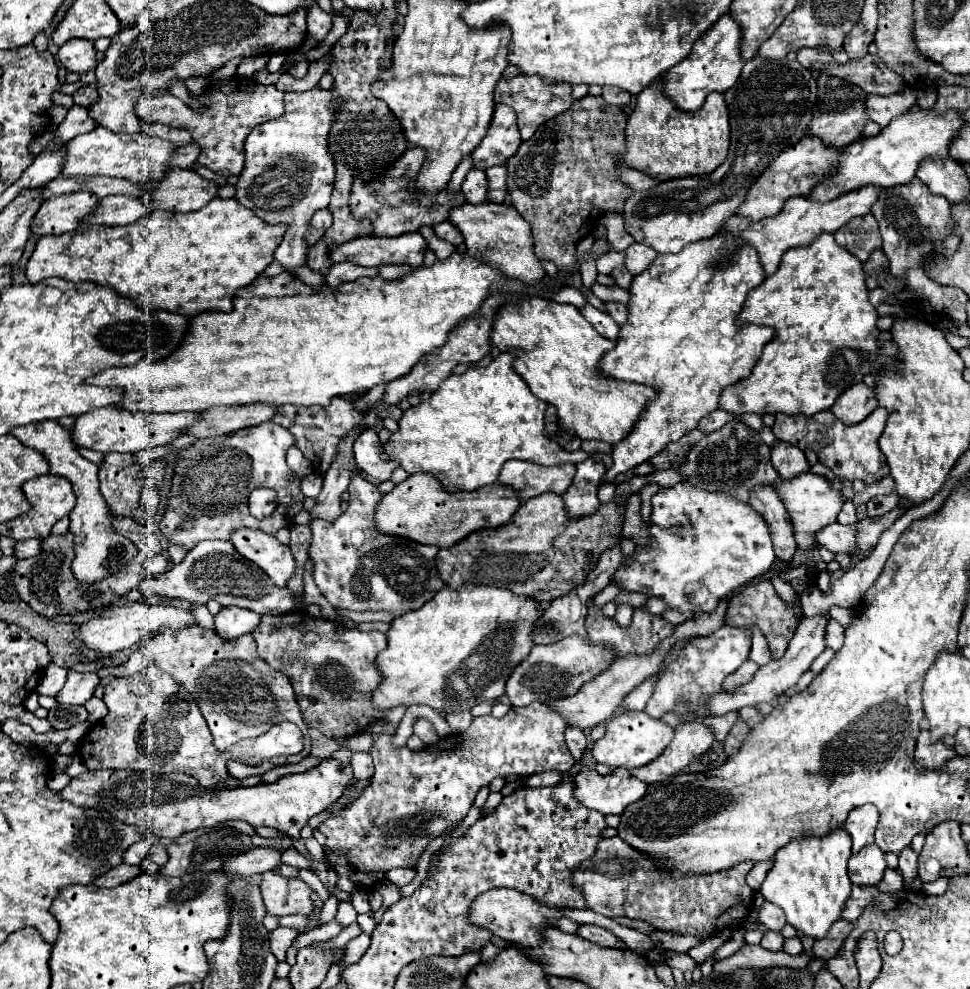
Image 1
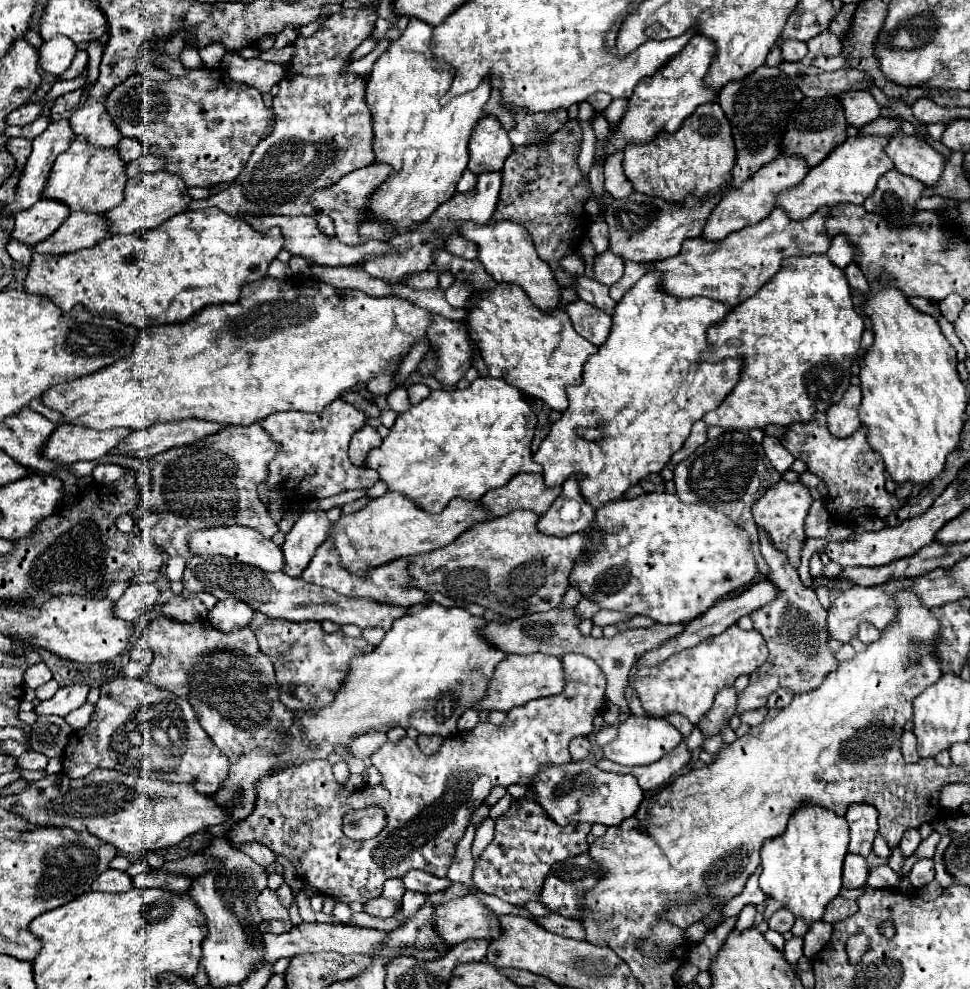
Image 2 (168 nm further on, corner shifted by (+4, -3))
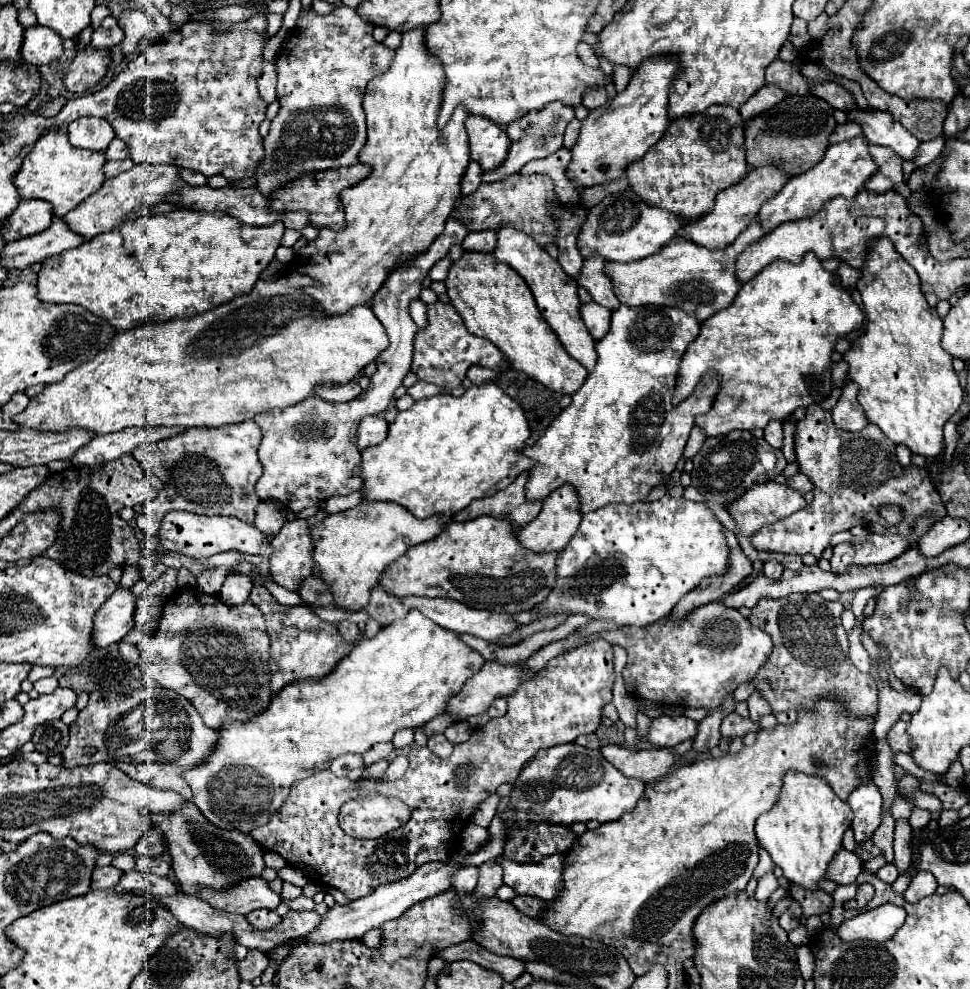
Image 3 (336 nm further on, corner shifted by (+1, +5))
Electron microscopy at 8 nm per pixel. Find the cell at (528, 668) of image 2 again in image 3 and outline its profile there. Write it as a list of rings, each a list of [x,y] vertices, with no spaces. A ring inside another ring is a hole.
[[[489,661],[473,675],[453,699],[449,699],[447,715],[453,721],[467,721],[471,715],[481,715],[497,697],[509,697],[521,683],[523,665],[501,665]]]

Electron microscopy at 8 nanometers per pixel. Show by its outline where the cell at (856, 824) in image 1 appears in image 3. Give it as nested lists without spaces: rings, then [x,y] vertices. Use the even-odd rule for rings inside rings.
[[[863,781],[861,787],[855,787],[847,797],[847,803],[853,809],[853,831],[855,841],[865,843],[871,839],[875,829],[881,823],[881,793],[873,781]]]

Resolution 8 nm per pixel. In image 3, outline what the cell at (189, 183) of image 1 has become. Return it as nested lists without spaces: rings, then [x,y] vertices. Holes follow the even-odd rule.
[[[135,163],[135,167],[131,167],[129,171],[123,171],[121,175],[107,179],[93,197],[79,203],[73,211],[69,211],[69,215],[63,215],[61,219],[65,219],[65,225],[77,231],[77,235],[91,239],[99,233],[107,233],[119,227],[125,217],[135,217],[141,207],[147,207],[147,205],[153,207],[161,203],[165,195],[169,195],[175,189],[177,179],[179,179],[179,171],[175,165]]]

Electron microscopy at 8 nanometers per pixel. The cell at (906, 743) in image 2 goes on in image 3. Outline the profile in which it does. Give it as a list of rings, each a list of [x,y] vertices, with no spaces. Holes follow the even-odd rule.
[[[897,721],[889,733],[887,733],[887,743],[893,751],[903,751],[903,753],[911,753],[911,741],[907,735],[907,723],[905,721]]]

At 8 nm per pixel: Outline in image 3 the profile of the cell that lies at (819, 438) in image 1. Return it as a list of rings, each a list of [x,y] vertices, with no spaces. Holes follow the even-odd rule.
[[[819,405],[807,407],[805,419],[797,423],[795,431],[795,455],[799,463],[799,471],[807,475],[813,483],[813,503],[807,505],[803,511],[793,513],[789,519],[781,519],[781,523],[773,523],[771,527],[761,527],[761,531],[753,533],[751,545],[757,551],[777,551],[777,553],[797,553],[797,555],[815,555],[817,559],[821,553],[831,545],[831,535],[851,529],[855,525],[869,525],[869,523],[881,523],[885,525],[883,519],[879,519],[877,509],[881,505],[899,505],[903,507],[903,523],[897,527],[887,527],[891,533],[899,533],[909,537],[913,533],[913,523],[923,517],[931,515],[933,519],[943,519],[947,515],[945,505],[941,503],[939,493],[935,491],[935,485],[931,485],[929,475],[925,469],[909,465],[901,467],[895,455],[895,443],[889,443],[885,435],[881,435],[881,429],[877,425],[867,425],[863,431],[849,433],[841,431],[835,427],[829,411],[823,411]]]

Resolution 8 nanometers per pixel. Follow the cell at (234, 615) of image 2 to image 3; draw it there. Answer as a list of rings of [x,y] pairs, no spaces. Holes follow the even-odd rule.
[[[231,571],[221,587],[221,601],[235,607],[249,599],[249,593],[253,589],[253,581],[249,581],[249,575],[237,575],[237,571]]]

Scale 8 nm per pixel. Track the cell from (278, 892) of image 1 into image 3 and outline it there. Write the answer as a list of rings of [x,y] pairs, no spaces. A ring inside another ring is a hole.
[[[261,877],[245,879],[237,883],[237,887],[229,887],[229,891],[201,891],[199,899],[211,903],[219,911],[231,911],[247,915],[255,909],[275,909],[281,903],[281,897],[269,889],[269,885]]]

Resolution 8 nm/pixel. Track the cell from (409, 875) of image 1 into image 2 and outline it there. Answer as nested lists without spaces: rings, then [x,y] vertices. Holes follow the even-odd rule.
[[[408,871],[404,877],[402,877],[402,883],[406,889],[412,889],[412,891],[422,891],[422,893],[434,893],[434,891],[440,891],[440,889],[446,889],[450,885],[450,879],[438,879],[426,871]]]

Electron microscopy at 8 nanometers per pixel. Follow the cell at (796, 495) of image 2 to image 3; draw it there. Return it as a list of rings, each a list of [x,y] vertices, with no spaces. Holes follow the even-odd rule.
[[[769,481],[769,483],[761,483],[761,485],[757,485],[757,487],[751,487],[749,491],[745,491],[745,495],[741,495],[741,499],[737,499],[737,503],[729,503],[729,507],[725,507],[727,509],[727,513],[733,517],[733,521],[735,521],[735,525],[737,525],[737,539],[739,539],[739,543],[741,543],[741,549],[743,549],[743,553],[751,559],[751,561],[755,561],[755,559],[761,559],[761,561],[779,561],[783,567],[787,567],[787,569],[795,569],[795,571],[799,571],[801,567],[803,567],[803,561],[801,561],[801,555],[785,555],[785,553],[759,553],[759,551],[753,551],[753,547],[749,545],[749,539],[751,539],[751,535],[759,529],[759,527],[763,527],[763,525],[769,525],[769,523],[775,523],[775,521],[779,521],[779,519],[785,519],[785,517],[789,517],[789,515],[793,515],[795,511],[799,511],[799,509],[803,509],[807,503],[805,503],[805,499],[803,499],[803,495],[801,493],[797,493],[797,491],[793,491],[791,487],[787,487],[785,483],[775,483],[775,481]]]

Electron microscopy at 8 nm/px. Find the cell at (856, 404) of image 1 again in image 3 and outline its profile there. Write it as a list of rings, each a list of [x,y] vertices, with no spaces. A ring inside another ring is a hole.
[[[847,383],[843,387],[843,393],[837,405],[831,411],[833,423],[843,431],[861,431],[869,425],[869,421],[865,419],[865,413],[861,411],[857,395],[859,395],[859,387],[855,383]]]

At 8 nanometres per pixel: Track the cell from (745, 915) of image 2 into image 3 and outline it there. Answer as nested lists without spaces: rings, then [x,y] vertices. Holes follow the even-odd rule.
[[[767,873],[759,879],[759,885],[757,885],[757,891],[755,891],[755,899],[759,901],[767,901],[771,897],[771,893],[779,887],[777,883],[777,877],[773,873]]]

